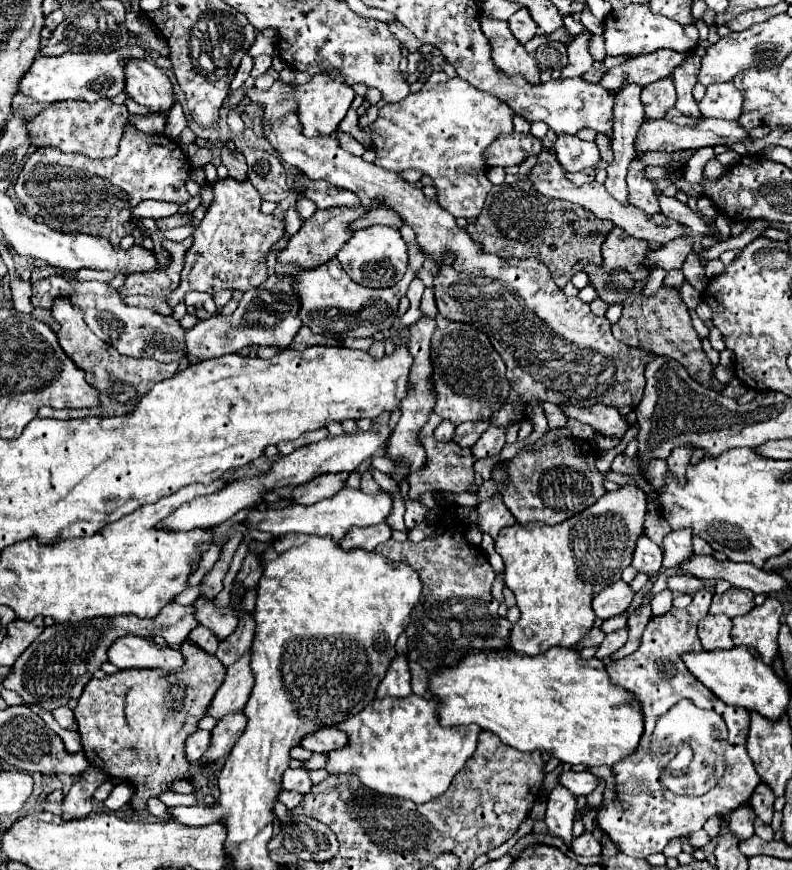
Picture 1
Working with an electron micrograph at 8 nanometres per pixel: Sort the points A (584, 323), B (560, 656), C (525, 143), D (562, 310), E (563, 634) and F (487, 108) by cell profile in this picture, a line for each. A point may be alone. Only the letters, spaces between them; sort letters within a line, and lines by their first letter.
A D
B
C
E
F

